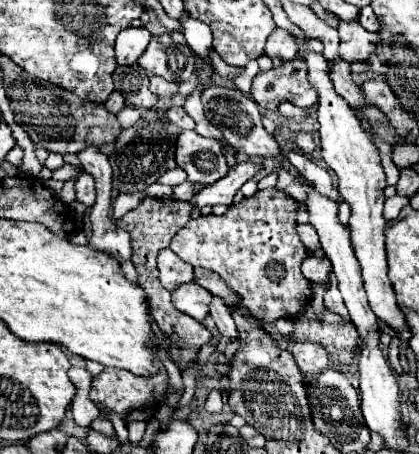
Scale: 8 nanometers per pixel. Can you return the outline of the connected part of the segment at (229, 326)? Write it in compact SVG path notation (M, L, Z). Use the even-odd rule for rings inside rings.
M214 297L212 299L212 303L210 303L210 315L216 321L216 327L218 327L218 331L224 337L228 337L232 341L238 337L238 331L236 331L234 319L232 319L232 313L230 313L230 309L224 305L224 301L220 297Z

